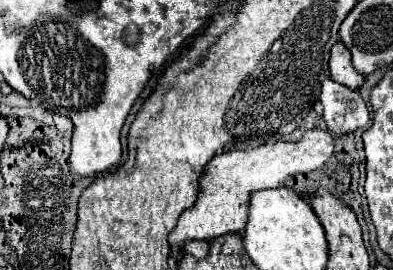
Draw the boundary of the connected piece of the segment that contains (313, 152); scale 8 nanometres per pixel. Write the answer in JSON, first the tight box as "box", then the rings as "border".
{"box":[169,130,333,252],"border":[[[309,130],[297,142],[277,140],[271,144],[242,150],[232,147],[213,156],[199,178],[199,194],[193,208],[181,214],[177,226],[169,234],[171,252],[181,250],[187,240],[211,242],[217,236],[241,232],[247,222],[247,202],[253,190],[283,186],[287,176],[317,170],[329,160],[331,154],[333,154],[333,136],[323,130]]]}

